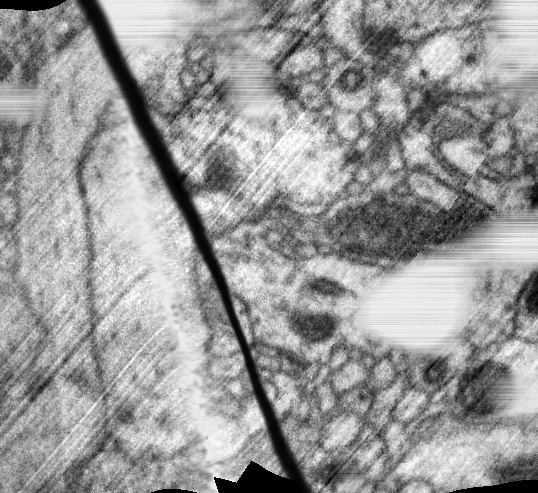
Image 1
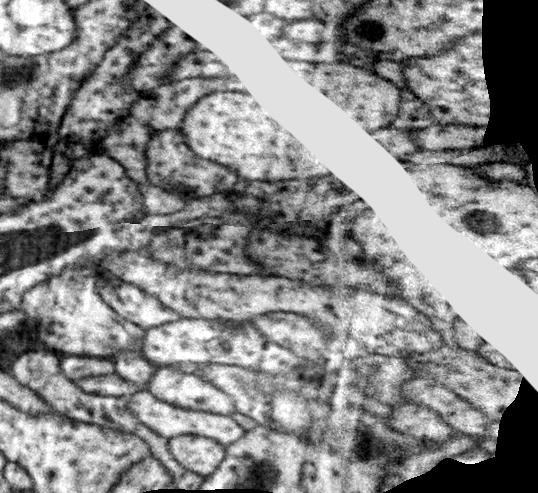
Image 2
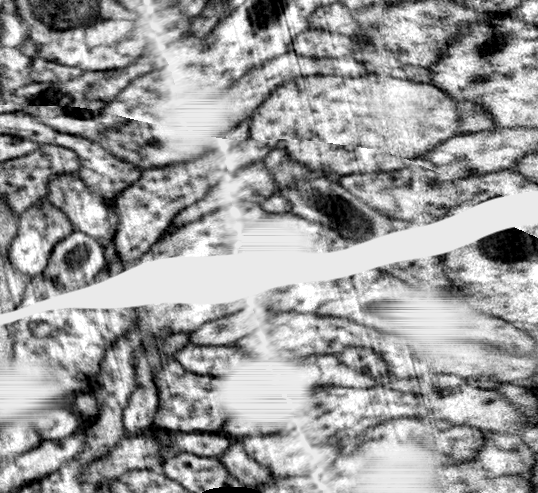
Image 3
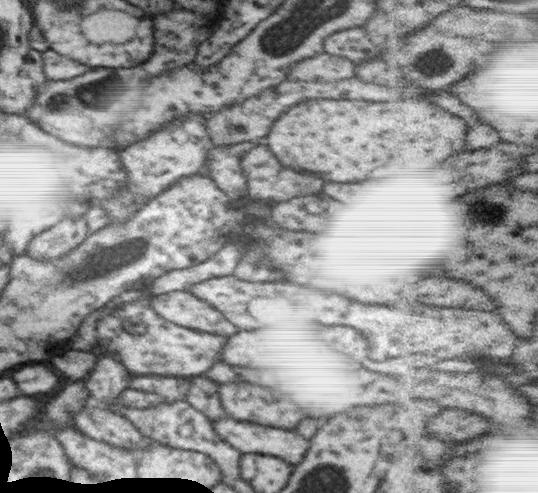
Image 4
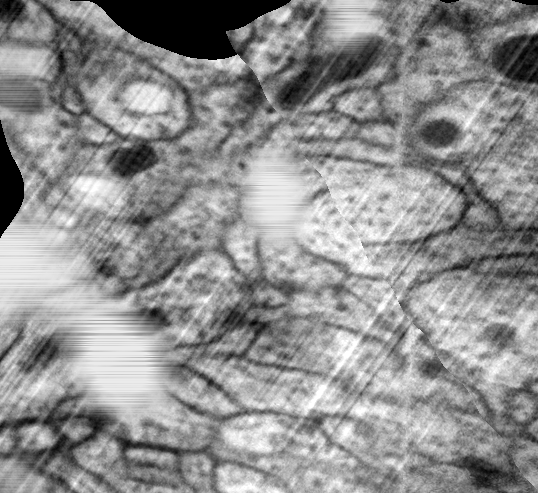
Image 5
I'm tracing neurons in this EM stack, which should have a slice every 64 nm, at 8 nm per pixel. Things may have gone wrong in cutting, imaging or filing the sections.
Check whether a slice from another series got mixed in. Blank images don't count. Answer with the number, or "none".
1

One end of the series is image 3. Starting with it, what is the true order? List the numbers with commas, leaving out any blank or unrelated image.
3, 4, 5, 2

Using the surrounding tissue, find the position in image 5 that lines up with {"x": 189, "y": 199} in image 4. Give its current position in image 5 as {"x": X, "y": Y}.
{"x": 204, "y": 276}

